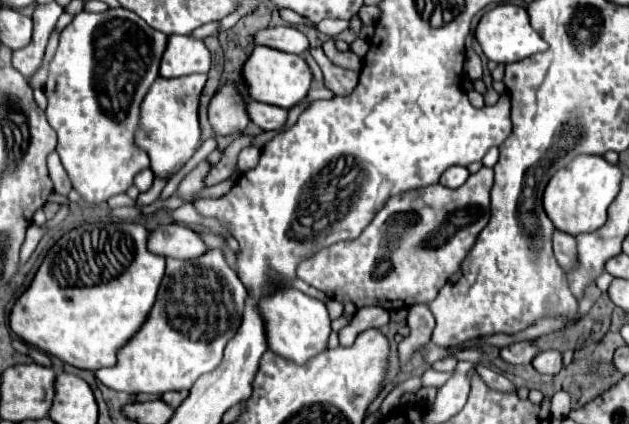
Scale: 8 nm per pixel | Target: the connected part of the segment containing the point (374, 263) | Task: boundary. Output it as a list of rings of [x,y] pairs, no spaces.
[[[483,167],[475,175],[469,175],[465,187],[447,189],[439,183],[427,185],[421,189],[405,191],[391,197],[385,207],[375,215],[371,225],[355,241],[339,241],[323,251],[305,259],[297,269],[297,277],[309,283],[311,287],[327,293],[329,297],[345,305],[345,313],[357,313],[357,309],[367,305],[413,305],[429,303],[435,299],[439,289],[447,279],[459,269],[467,251],[473,247],[481,229],[489,223],[491,217],[491,199],[489,191],[493,187],[493,169]]]

